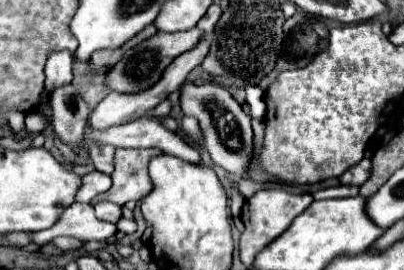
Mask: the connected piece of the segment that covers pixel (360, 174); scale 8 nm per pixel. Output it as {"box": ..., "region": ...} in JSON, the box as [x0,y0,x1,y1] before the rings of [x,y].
{"box":[340,160,370,186],"region":[[[360,160],[356,166],[348,168],[342,176],[340,176],[340,184],[356,184],[356,186],[362,186],[368,176],[370,176],[370,160]]]}

